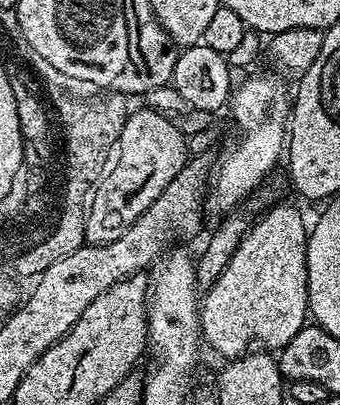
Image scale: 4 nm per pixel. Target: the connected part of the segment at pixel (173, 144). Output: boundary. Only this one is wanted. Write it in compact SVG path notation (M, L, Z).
M142 106L139 112L131 111L124 122L124 130L118 139L116 163L103 175L101 184L94 189L94 201L90 204L85 217L86 244L108 244L116 242L156 198L180 174L186 165L187 137L176 128L172 121L158 113L154 108Z

